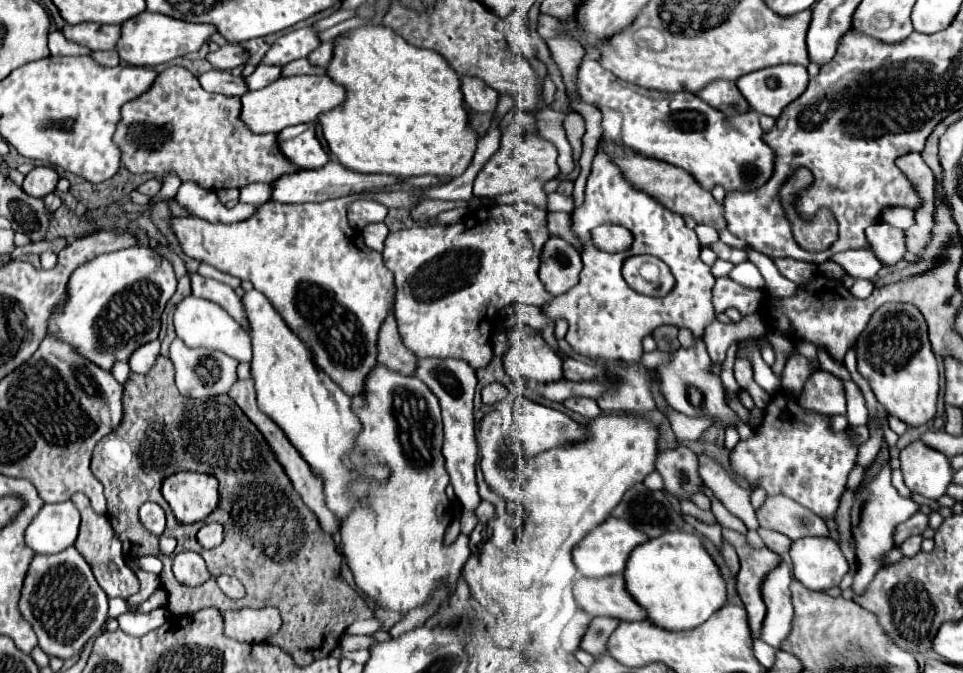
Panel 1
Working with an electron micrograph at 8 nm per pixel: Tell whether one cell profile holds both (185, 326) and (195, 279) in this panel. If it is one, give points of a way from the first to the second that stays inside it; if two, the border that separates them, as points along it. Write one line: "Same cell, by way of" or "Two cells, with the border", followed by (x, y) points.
Two cells, with the border (191, 294), (194, 297), (213, 301), (245, 328)

